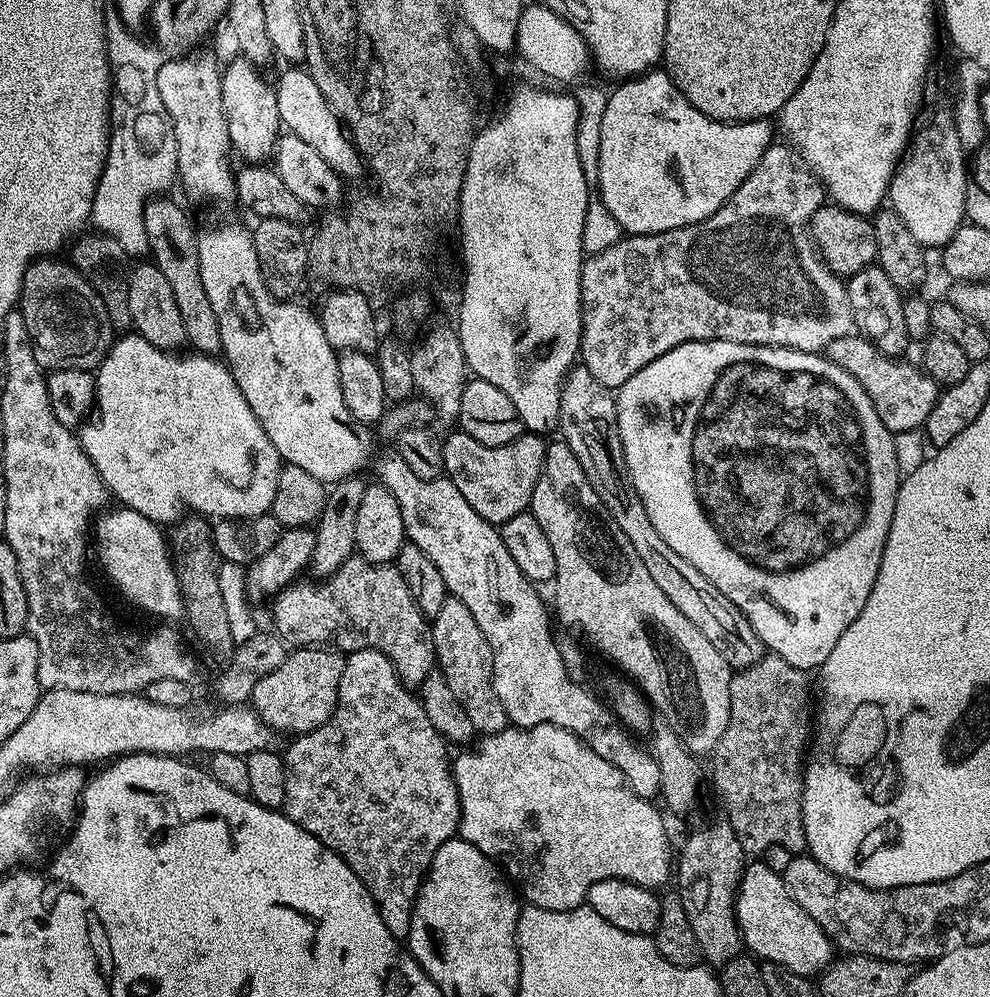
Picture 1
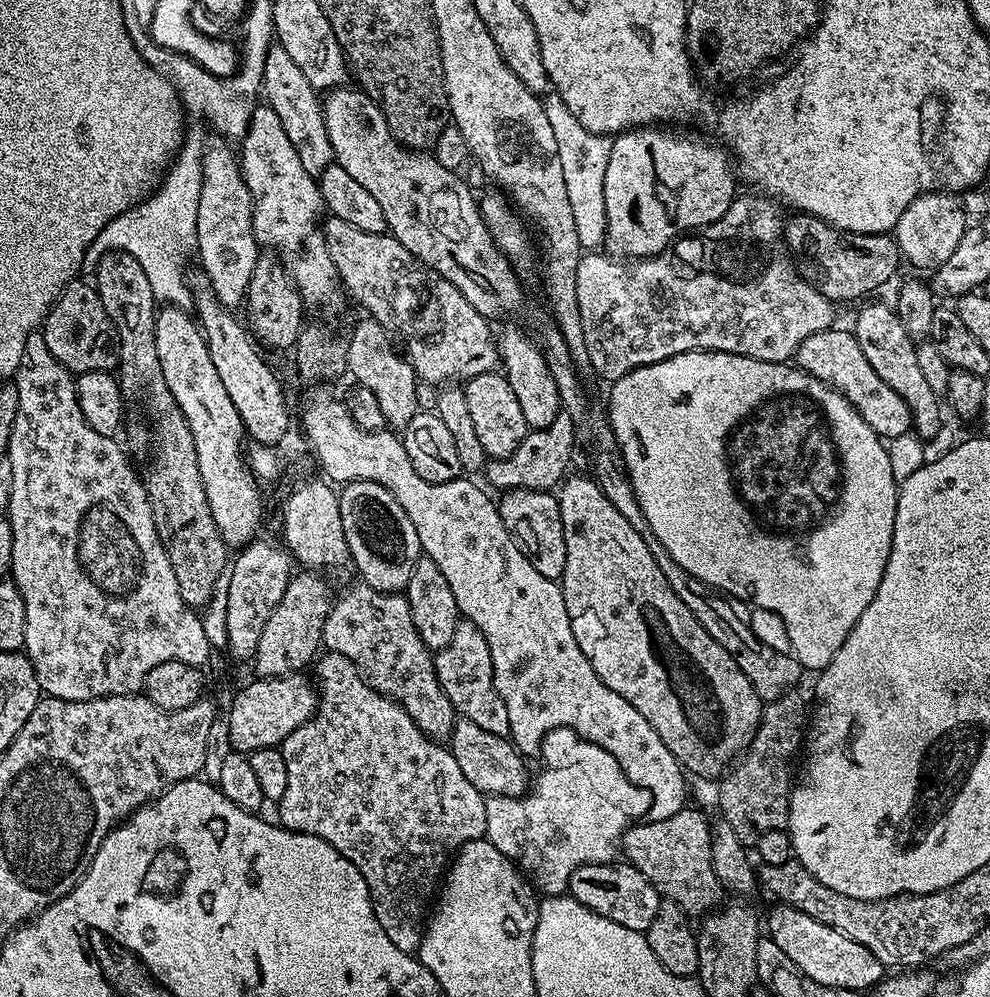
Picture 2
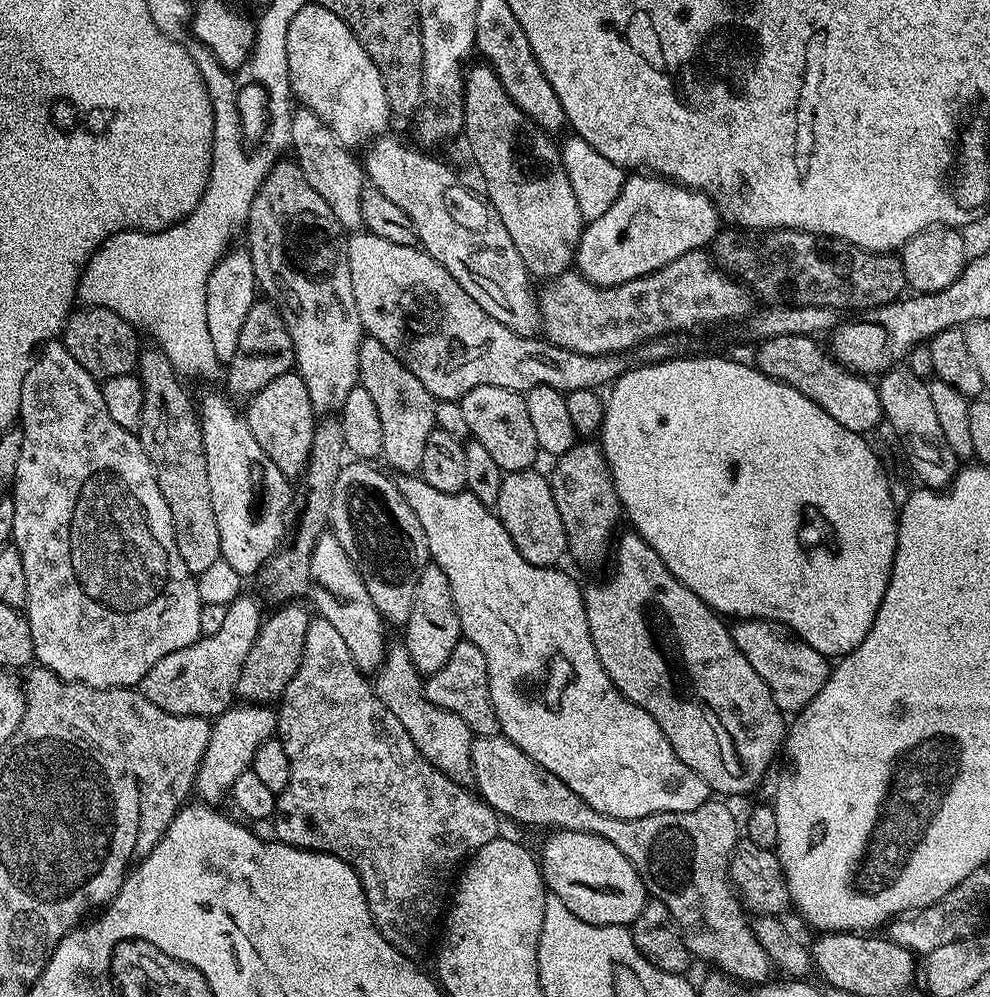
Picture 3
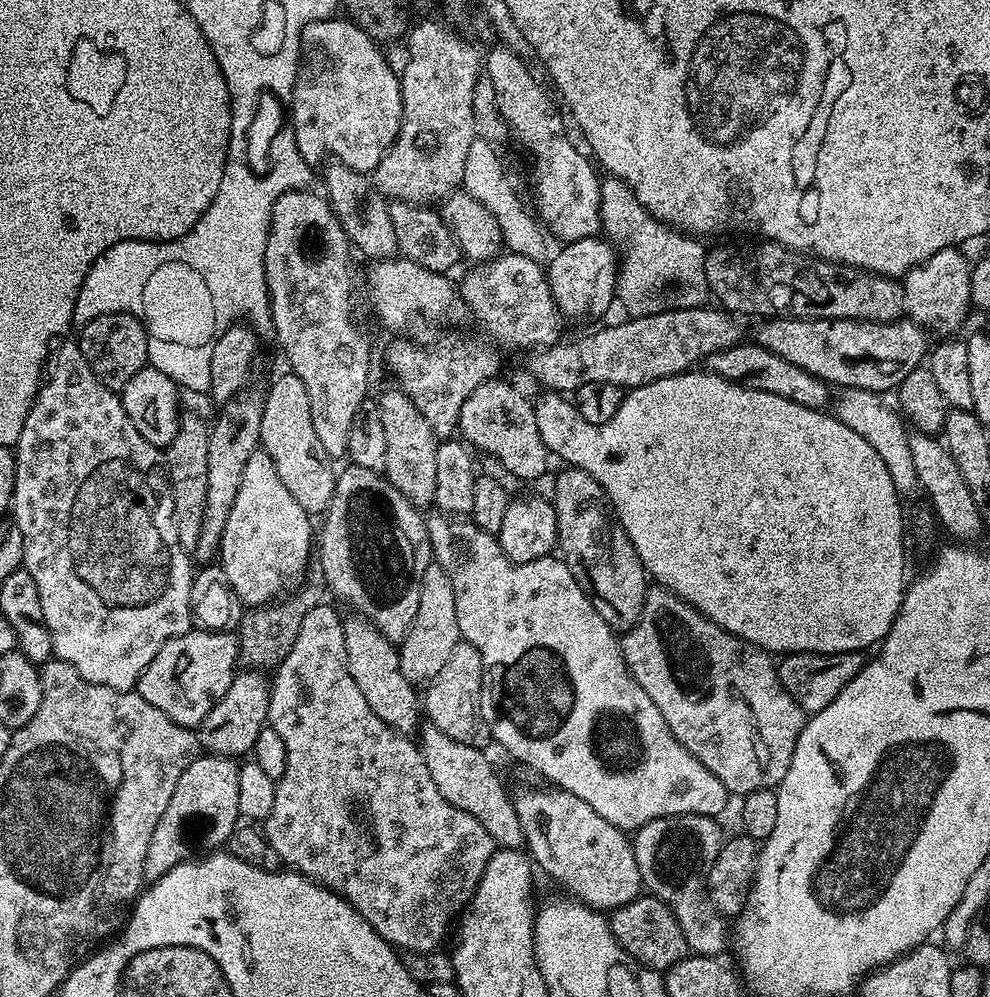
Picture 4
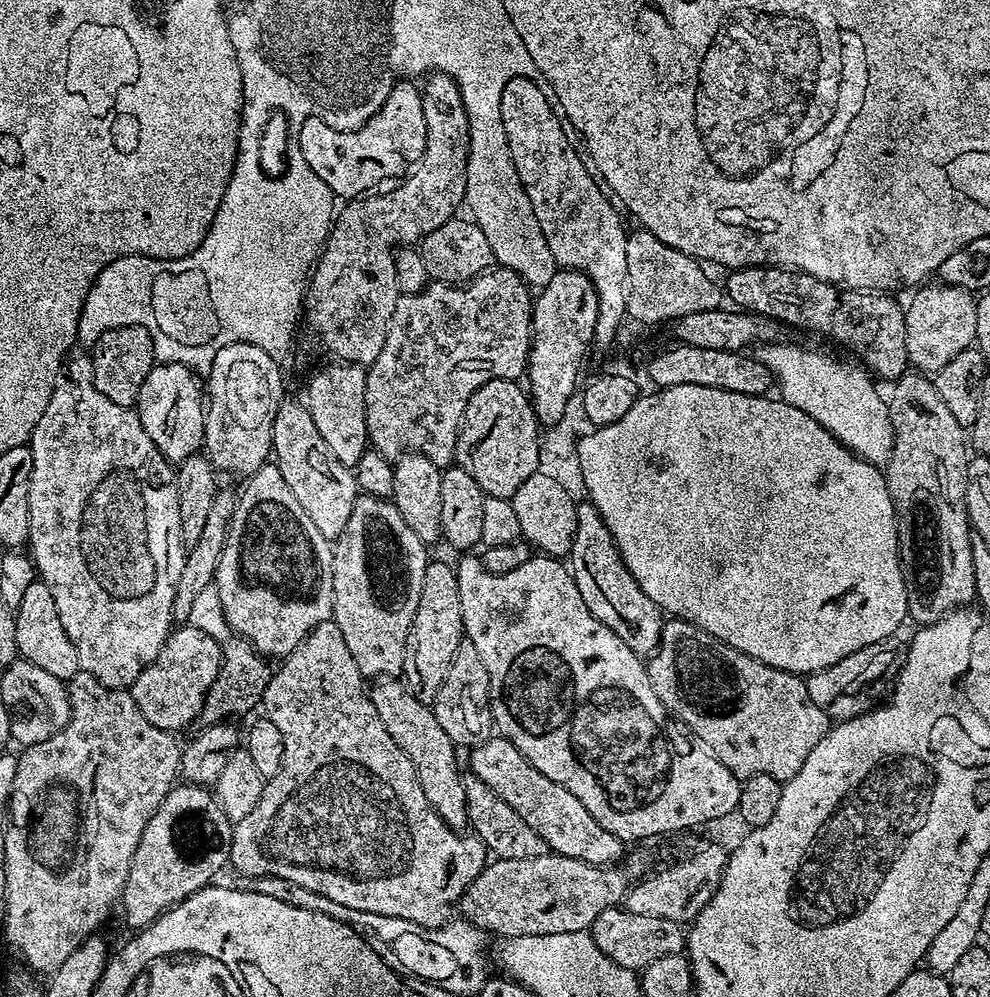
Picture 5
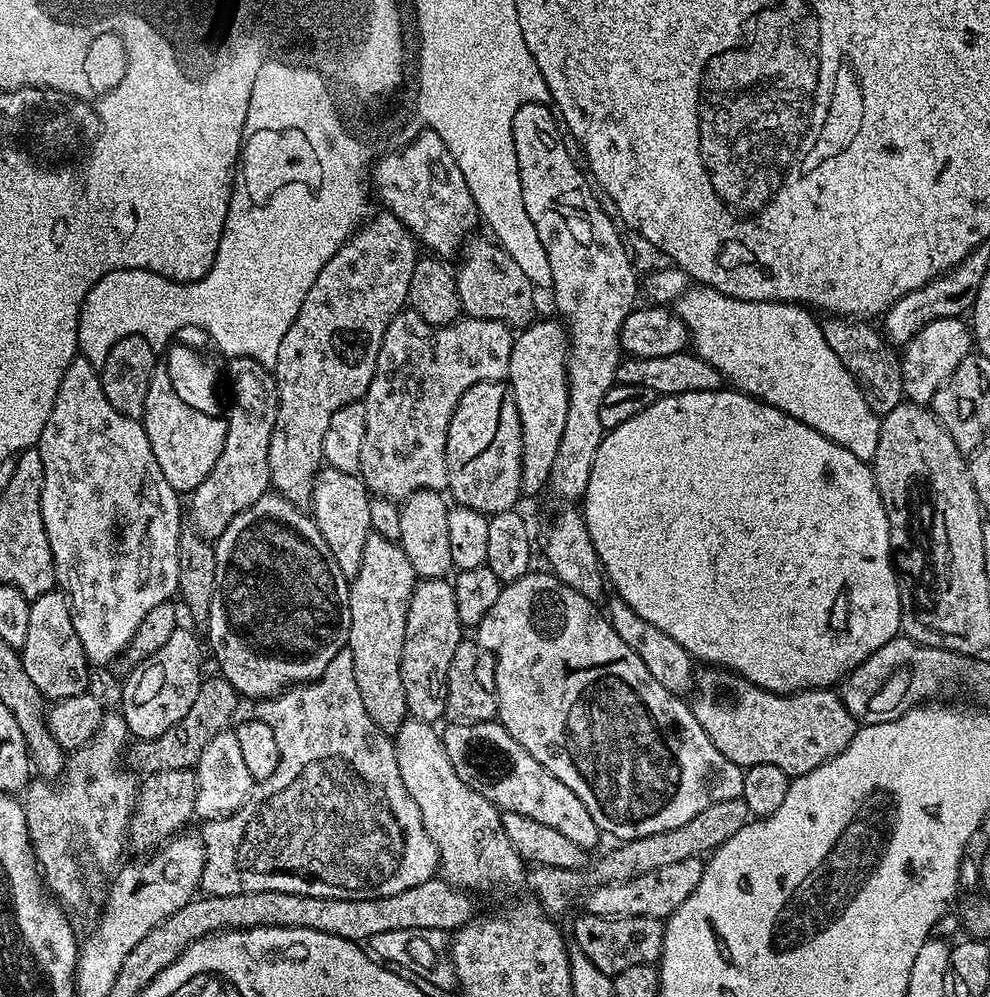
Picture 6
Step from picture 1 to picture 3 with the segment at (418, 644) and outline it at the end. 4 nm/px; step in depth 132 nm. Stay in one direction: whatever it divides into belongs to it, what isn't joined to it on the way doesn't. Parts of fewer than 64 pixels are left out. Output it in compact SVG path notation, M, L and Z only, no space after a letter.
M402 642L387 645L384 660L374 673L374 691L376 697L402 722L406 734L410 734L410 742L442 774L446 774L454 782L465 786L473 783L472 779L472 742L474 734L458 714L450 714L450 710L442 710L442 706L434 706L424 693L425 677L414 666L406 646Z

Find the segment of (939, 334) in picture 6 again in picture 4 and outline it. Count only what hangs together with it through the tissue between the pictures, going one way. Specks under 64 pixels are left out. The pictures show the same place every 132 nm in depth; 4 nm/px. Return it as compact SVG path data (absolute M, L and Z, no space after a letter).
M959 247L943 248L938 254L930 254L918 266L905 272L902 277L904 286L904 316L919 324L921 328L937 337L948 338L964 324L968 308L972 303L972 264L963 256Z

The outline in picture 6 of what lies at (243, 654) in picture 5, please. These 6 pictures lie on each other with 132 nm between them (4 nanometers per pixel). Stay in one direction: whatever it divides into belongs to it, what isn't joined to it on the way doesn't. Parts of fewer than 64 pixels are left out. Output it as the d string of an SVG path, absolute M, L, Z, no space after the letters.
M213 674L209 680L208 677L201 679L198 698L194 698L194 706L186 710L186 718L179 720L173 728L166 730L166 734L158 738L136 740L127 749L127 767L140 774L195 769L198 758L202 758L202 750L206 750L206 745L214 738L214 734L225 731L233 723L232 715L240 703L242 703L240 693L234 690L234 686L230 686L225 676Z

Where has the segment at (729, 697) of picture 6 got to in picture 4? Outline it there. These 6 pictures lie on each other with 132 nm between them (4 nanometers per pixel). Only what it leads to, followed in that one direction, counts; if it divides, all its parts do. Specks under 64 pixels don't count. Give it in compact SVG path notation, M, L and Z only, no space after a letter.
M659 586L649 587L648 593L644 595L642 614L636 625L623 633L620 649L634 682L638 682L638 686L642 686L642 690L646 690L650 702L654 702L654 706L658 706L658 714L662 714L662 718L666 718L666 726L670 726L670 734L674 734L674 738L678 738L678 742L682 746L686 746L686 750L690 750L690 754L694 754L694 758L698 758L698 762L702 762L702 766L706 766L706 770L710 770L710 774L714 774L714 778L718 778L718 782L722 782L722 786L726 786L729 794L742 798L754 790L775 789L782 782L782 778L786 778L786 770L790 770L796 743L804 729L806 714L782 686L776 673L777 661L764 649L730 634L722 626L718 626L710 618L703 616L694 606L690 606L685 600L674 595L669 588Z

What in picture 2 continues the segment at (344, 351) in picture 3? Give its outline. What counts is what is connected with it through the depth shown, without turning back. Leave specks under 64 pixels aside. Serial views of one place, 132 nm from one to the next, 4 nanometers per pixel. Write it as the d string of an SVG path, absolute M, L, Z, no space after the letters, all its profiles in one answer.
M257 106L252 112L248 133L238 148L240 170L252 195L252 229L257 245L271 250L282 262L296 284L305 305L321 304L332 308L342 297L340 276L330 258L322 227L324 199L314 176L306 172L278 116L269 106Z

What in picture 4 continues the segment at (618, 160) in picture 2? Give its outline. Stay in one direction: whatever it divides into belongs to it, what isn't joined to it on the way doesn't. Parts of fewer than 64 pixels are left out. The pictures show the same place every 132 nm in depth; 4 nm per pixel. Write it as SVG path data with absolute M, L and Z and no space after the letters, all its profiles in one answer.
M594 236L569 240L561 248L564 249L556 257L553 255L546 264L548 285L561 317L568 319L569 316L572 320L596 320L599 316L606 315L608 307L616 300L617 249L607 239Z

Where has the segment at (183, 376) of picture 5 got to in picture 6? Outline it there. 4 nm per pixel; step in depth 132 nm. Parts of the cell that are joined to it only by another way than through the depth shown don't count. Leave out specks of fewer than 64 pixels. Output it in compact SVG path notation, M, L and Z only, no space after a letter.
M158 362L154 366L150 390L146 390L142 423L146 430L146 438L150 438L154 458L158 458L162 474L166 474L166 482L170 482L170 486L178 494L190 494L207 478L210 470L214 470L214 462L218 462L222 454L222 442L226 442L228 429L227 423L219 415L211 416L194 410L178 398L170 384L164 362Z

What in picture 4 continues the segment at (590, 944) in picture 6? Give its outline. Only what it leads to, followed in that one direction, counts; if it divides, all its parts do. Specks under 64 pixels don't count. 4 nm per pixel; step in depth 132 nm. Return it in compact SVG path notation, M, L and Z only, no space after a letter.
M641 894L626 906L611 909L610 923L614 938L620 943L622 950L632 955L645 968L667 970L689 955L686 934L682 934L678 918L672 913L670 906L657 896Z

